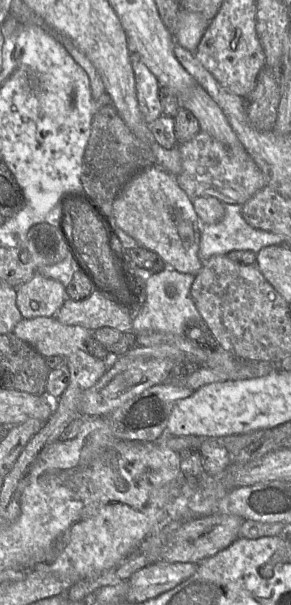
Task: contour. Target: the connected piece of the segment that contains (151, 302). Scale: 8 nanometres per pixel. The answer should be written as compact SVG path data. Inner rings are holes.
M165 268L163 271L146 276L145 302L136 310L133 310L132 332L135 334L158 331L174 335L182 335L191 321L202 320L192 300L190 290L195 280L194 274L180 273L173 268Z

